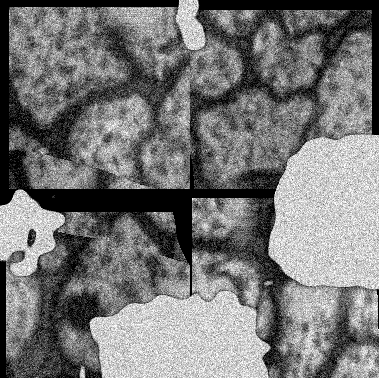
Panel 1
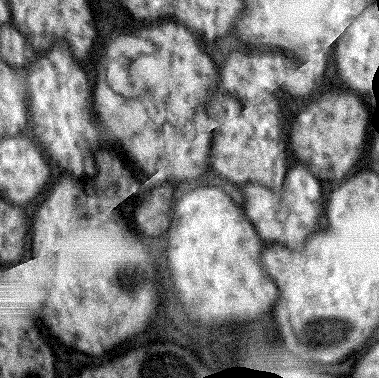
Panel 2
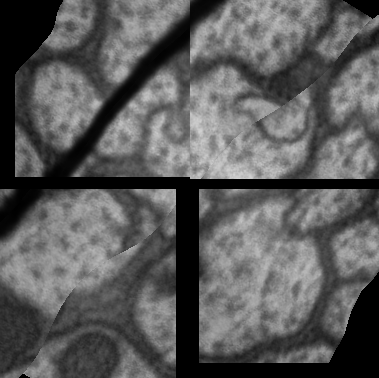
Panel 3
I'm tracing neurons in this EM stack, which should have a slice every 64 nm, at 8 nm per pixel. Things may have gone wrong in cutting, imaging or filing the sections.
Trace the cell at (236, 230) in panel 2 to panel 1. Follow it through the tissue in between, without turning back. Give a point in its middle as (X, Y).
(362, 96)

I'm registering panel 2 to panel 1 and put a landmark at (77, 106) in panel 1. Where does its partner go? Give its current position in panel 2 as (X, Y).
(296, 57)

